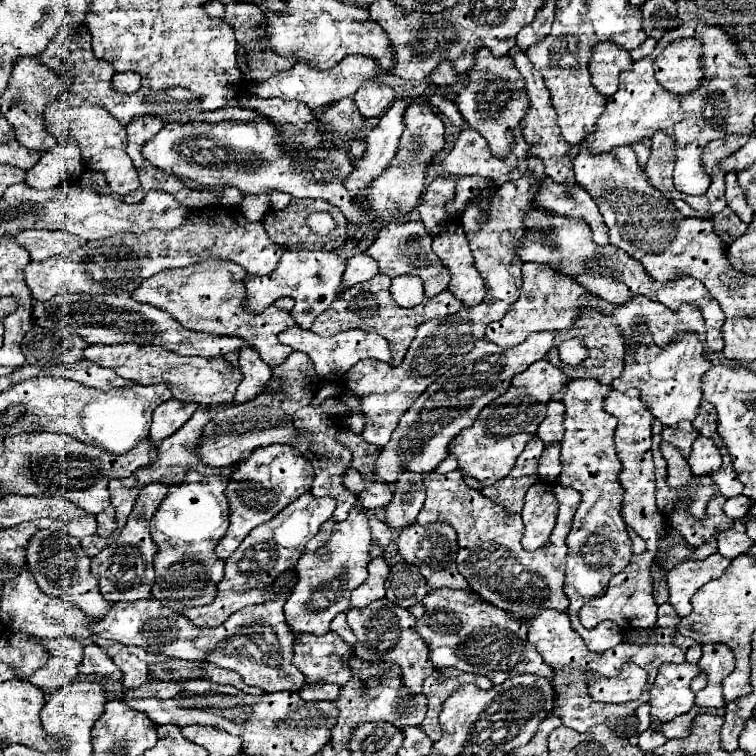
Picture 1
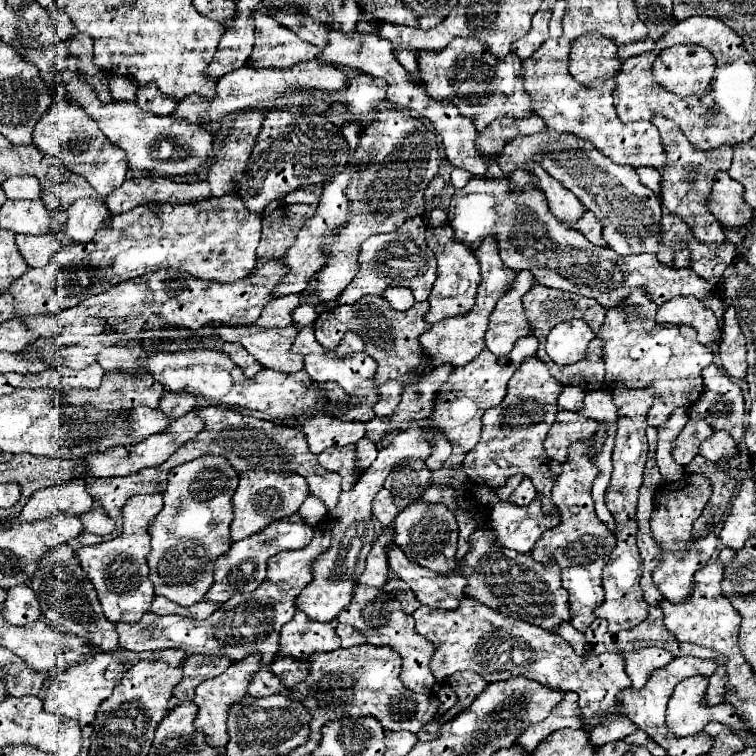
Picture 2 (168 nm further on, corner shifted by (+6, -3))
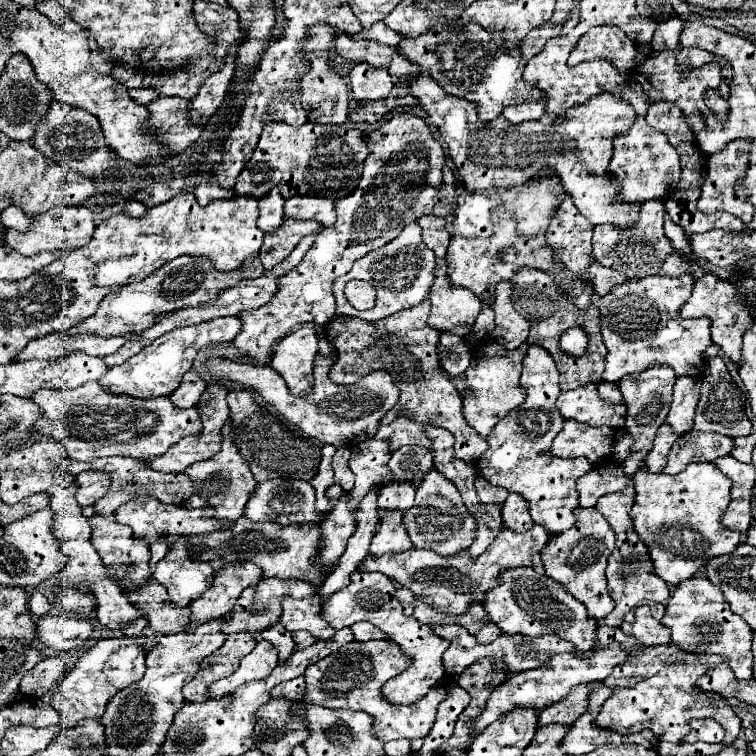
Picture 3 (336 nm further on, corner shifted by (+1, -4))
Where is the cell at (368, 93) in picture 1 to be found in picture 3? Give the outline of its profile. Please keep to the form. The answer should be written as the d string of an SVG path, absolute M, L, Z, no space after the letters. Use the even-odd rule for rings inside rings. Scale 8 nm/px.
M357 64L351 74L351 92L353 98L363 102L363 100L377 100L389 96L393 88L393 78L387 74L387 70L371 68L367 64Z

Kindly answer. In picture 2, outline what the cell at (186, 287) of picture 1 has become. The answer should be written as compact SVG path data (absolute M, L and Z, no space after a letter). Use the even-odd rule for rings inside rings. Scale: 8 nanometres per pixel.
M218 327L222 341L236 341L246 347L256 361L266 369L278 369L282 373L298 373L304 367L304 357L292 351L298 327L284 329L260 329L260 327Z

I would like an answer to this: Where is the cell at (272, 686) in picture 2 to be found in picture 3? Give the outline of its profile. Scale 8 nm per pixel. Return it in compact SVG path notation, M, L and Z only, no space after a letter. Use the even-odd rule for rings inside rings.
M299 676L295 680L289 680L289 682L283 682L279 686L275 686L271 690L271 696L273 698L287 698L287 700L299 700L303 696L303 690L305 690L305 678Z

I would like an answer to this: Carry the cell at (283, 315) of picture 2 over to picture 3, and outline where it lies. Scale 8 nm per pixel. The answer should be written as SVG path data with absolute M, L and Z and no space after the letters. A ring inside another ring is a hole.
M221 316L213 318L201 324L185 326L185 328L175 328L157 340L153 340L149 346L145 346L137 356L129 358L121 366L109 368L109 372L103 376L101 384L111 390L113 394L127 394L131 398L141 398L141 400L153 400L161 396L169 396L181 382L185 374L185 358L187 356L187 370L193 366L195 354L211 344L225 344L231 342L239 330L243 328L243 322L239 316Z

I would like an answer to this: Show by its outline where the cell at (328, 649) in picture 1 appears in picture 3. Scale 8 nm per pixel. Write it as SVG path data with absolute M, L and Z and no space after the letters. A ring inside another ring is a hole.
M311 596L303 600L287 598L283 600L283 618L281 624L289 632L309 632L317 640L331 640L335 636L335 628L321 618L321 598Z

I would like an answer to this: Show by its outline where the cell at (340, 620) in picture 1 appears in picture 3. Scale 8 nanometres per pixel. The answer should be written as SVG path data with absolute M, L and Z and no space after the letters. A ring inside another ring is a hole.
M357 622L351 626L353 636L357 642L367 642L367 640L375 640L375 638L383 638L383 632L379 628L375 628L371 622Z

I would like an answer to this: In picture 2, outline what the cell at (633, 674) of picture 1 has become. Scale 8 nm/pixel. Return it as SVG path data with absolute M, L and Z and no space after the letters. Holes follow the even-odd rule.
M464 597L460 601L460 609L456 611L430 609L428 605L422 605L414 611L412 617L416 621L416 631L422 637L430 639L436 647L436 653L430 663L430 669L436 679L446 679L456 671L470 669L482 675L488 683L522 675L558 691L574 691L580 697L584 725L588 725L594 717L602 715L598 727L584 727L594 747L606 745L616 739L626 739L628 735L638 731L638 727L630 719L618 717L614 713L616 693L630 687L630 677L624 671L622 655L598 655L592 651L588 651L586 655L578 655L574 653L574 649L570 649L570 645L566 645L566 641L562 641L554 633L530 625L526 621L512 619L500 613L498 609L480 605L476 599L470 597Z

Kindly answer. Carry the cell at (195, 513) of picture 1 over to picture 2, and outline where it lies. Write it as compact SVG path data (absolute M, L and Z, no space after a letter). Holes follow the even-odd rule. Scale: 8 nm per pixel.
M202 455L190 463L178 465L170 471L168 487L164 491L164 509L156 515L156 523L150 527L152 535L152 551L148 553L150 581L154 583L154 593L166 597L182 607L190 607L204 599L208 587L212 585L214 561L230 549L230 523L234 517L232 495L238 487L238 473L228 463L226 457L220 455Z

